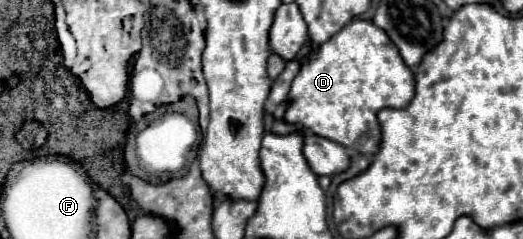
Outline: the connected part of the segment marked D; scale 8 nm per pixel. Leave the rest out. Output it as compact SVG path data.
M352 20L330 40L320 44L318 52L300 66L288 98L292 104L284 120L372 156L380 150L378 110L406 108L414 98L414 74L406 62L402 62L394 42L390 42L374 22Z

